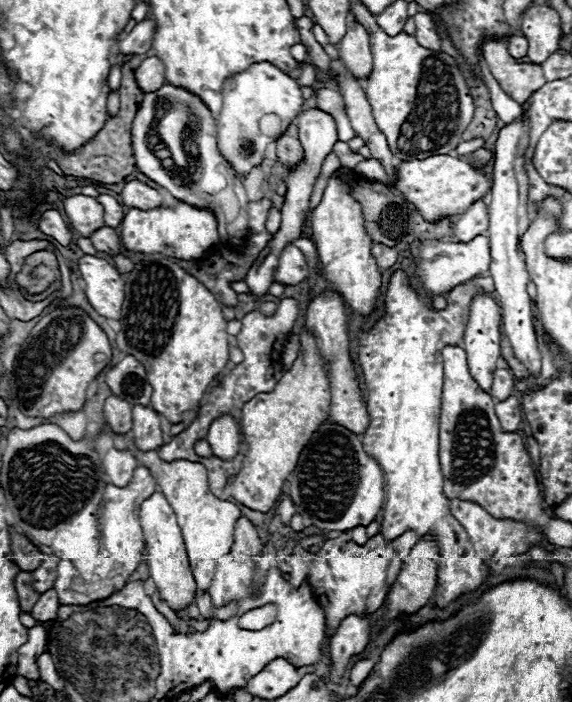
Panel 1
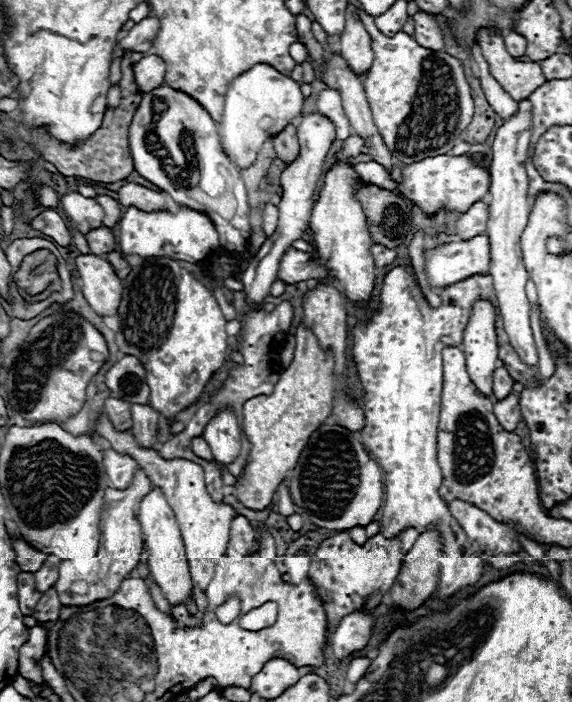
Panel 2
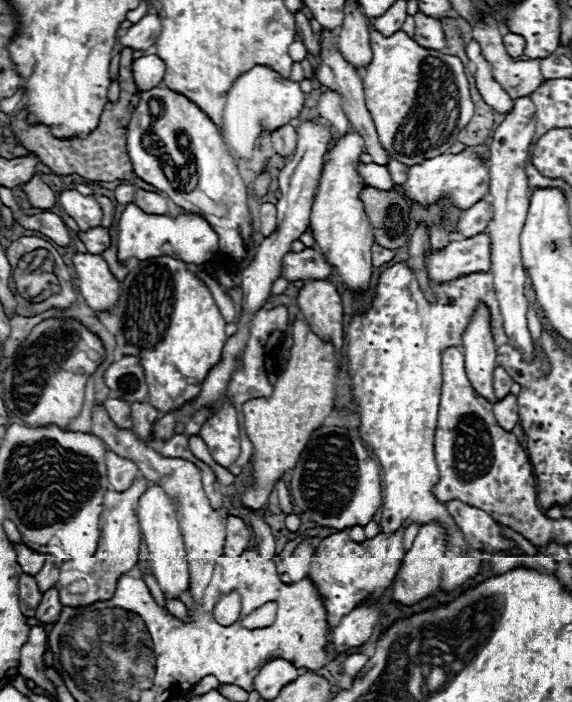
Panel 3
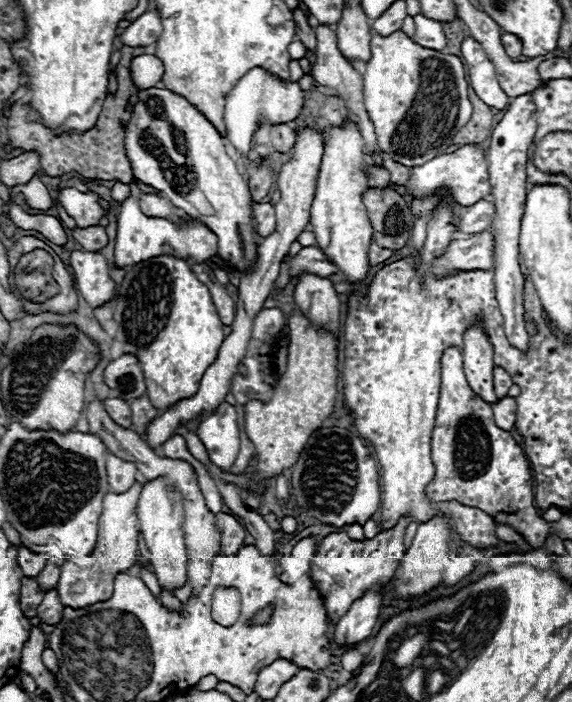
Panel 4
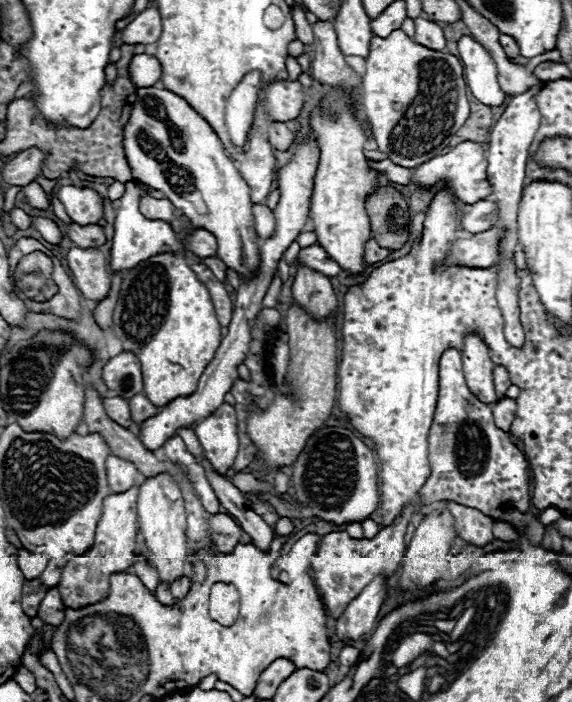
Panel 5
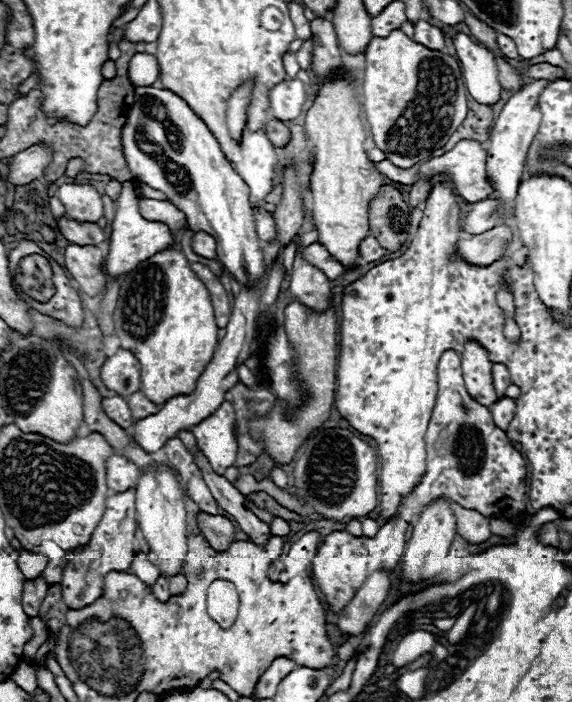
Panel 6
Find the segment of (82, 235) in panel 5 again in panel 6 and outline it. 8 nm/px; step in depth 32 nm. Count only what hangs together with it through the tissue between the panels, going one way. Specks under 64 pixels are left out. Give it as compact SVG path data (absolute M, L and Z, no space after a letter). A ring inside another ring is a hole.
M64 216L56 218L54 226L68 242L76 242L80 246L96 246L104 240L104 232L94 222L78 222L74 218Z

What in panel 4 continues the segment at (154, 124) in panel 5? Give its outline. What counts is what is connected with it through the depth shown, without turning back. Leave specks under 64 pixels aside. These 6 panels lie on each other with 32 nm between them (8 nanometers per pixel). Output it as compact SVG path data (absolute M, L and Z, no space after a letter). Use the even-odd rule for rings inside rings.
M148 88L138 90L138 102L134 104L132 118L126 124L124 138L126 156L132 166L132 174L136 180L160 190L166 198L182 208L192 220L202 222L208 230L218 236L218 256L238 272L248 272L256 262L258 238L254 230L252 206L250 206L250 190L246 180L240 176L234 160L226 154L224 140L216 132L216 128L180 94L174 94L166 88Z

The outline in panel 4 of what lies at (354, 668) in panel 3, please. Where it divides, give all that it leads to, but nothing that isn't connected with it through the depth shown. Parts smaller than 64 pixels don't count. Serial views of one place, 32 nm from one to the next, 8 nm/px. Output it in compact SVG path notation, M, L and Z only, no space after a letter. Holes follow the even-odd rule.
M352 648L344 650L344 654L342 654L342 666L348 672L354 672L356 668L360 668L362 662L364 662L364 654L360 654L358 650L352 650Z

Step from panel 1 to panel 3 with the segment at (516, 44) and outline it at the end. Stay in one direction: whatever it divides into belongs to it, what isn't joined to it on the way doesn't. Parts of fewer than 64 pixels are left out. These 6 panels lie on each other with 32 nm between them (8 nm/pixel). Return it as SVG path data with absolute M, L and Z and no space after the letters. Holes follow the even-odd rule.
M504 32L502 40L504 40L504 46L506 46L506 52L512 58L522 56L522 52L524 52L524 38L520 38L518 34L512 34L512 32Z

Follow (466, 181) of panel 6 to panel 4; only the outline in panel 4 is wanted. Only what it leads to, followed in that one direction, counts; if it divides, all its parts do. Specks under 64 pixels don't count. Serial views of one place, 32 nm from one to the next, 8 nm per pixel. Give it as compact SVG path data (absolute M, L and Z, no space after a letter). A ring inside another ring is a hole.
M462 144L456 152L440 154L422 166L414 166L410 180L406 188L416 196L426 194L438 194L440 190L448 190L448 194L462 206L472 206L478 200L486 198L490 194L488 184L488 160L484 156L484 150L478 144Z

